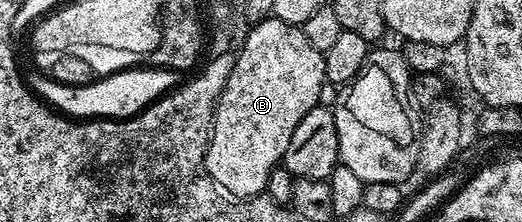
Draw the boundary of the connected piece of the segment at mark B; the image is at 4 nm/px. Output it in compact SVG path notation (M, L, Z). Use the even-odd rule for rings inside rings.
M275 17L255 24L235 56L234 69L230 69L230 77L216 98L216 112L204 154L204 170L221 192L243 201L267 192L270 173L281 166L286 145L290 145L294 129L298 129L298 121L302 121L302 117L321 102L320 90L326 87L326 80L324 52L314 49L314 45L306 41L300 27Z

